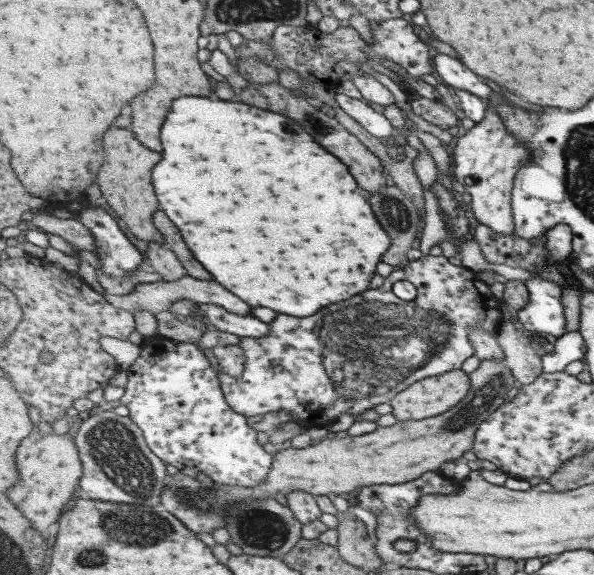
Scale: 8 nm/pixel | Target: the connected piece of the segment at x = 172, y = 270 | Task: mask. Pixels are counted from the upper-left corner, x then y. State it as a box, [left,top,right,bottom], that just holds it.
[148,242,189,282]

